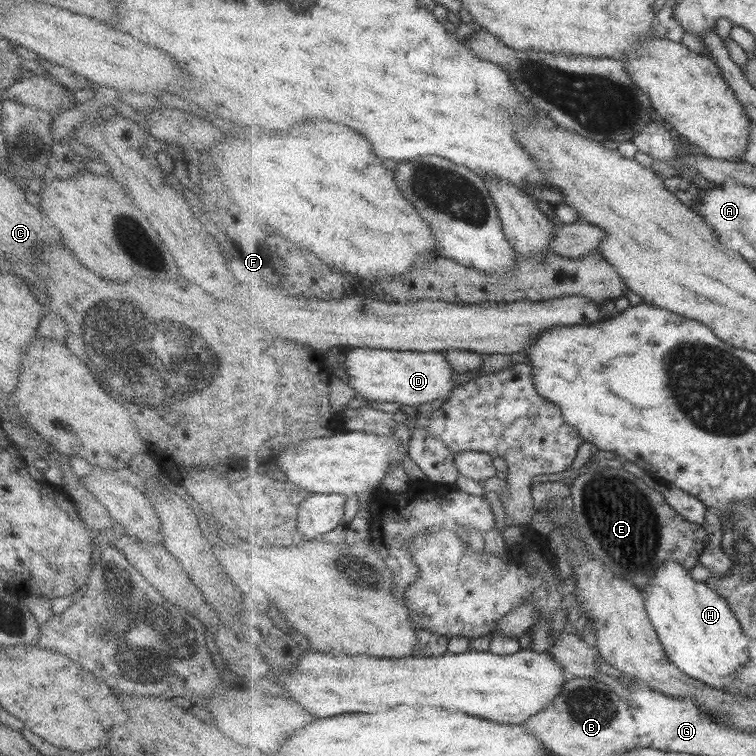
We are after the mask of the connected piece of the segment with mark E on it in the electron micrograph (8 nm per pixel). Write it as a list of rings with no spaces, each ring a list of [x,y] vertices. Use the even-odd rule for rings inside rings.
[[[622,466],[602,473],[581,471],[571,487],[575,508],[573,526],[585,550],[641,591],[667,562],[682,564],[688,571],[700,563],[699,558],[710,539],[708,532],[701,525],[685,520],[663,494],[641,480],[641,476]]]

